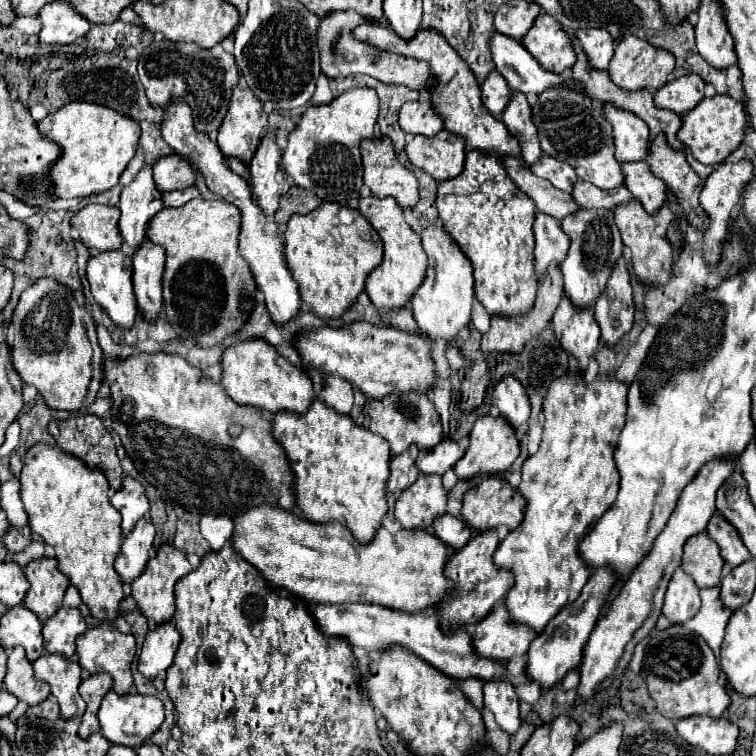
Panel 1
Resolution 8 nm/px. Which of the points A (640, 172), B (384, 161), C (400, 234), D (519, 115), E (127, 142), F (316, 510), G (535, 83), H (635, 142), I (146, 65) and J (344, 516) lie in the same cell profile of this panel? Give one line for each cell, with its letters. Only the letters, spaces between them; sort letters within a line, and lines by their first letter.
A
B
C
D
E
F J
G
H
I

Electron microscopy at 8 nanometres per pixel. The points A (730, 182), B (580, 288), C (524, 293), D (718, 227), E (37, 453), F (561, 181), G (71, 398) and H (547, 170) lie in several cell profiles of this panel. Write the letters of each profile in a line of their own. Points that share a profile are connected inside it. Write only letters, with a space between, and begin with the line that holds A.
A D
B
C
E
F H
G

